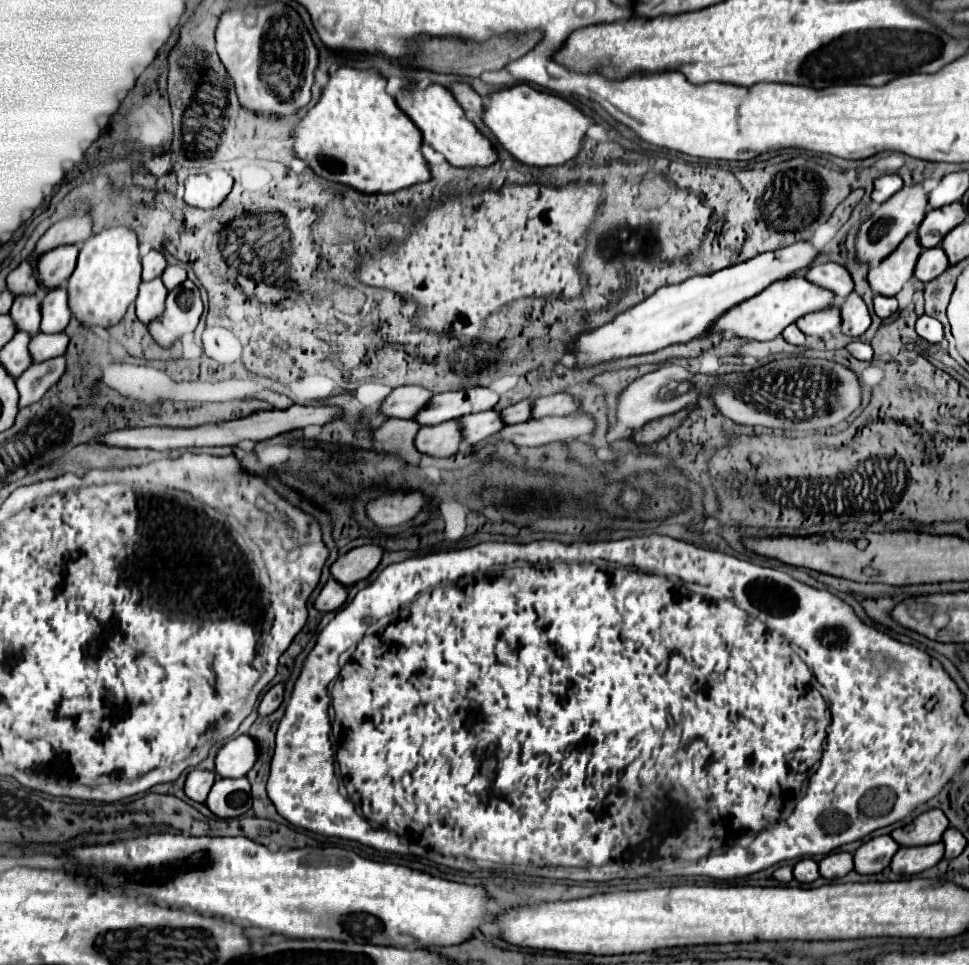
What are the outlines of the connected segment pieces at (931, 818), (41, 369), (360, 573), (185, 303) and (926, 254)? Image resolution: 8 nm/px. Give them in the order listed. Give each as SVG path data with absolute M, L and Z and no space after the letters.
M932 808L922 812L918 818L914 818L910 824L896 828L892 832L892 838L900 846L924 846L924 844L936 844L942 840L942 834L950 826L948 818L942 810Z
M58 356L46 360L42 364L30 366L20 378L16 378L16 386L20 392L20 408L38 402L50 386L54 386L62 374L66 372L66 356Z
M360 546L360 548L350 550L348 554L340 556L330 566L330 572L340 584L350 586L358 580L368 578L368 574L378 566L380 558L382 558L382 548L378 548L378 546Z
M186 280L178 288L168 292L164 312L158 320L152 320L150 334L162 346L170 346L184 334L194 332L202 314L202 300L200 290L194 282Z
M936 246L936 248L924 250L924 252L920 254L918 264L916 264L916 270L914 270L914 276L926 284L926 282L930 282L932 278L940 276L948 266L950 266L948 256L944 254L944 250L942 250L940 246Z

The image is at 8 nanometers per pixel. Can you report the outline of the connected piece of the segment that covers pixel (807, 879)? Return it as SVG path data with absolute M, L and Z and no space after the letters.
M804 858L804 860L800 860L800 862L794 866L794 878L796 878L798 882L802 882L802 884L810 884L810 882L814 882L818 876L820 876L820 874L818 874L818 864L816 864L814 860L810 860L810 858Z

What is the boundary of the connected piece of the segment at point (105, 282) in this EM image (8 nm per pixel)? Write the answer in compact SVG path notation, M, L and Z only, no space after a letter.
M112 226L98 234L92 234L80 250L74 274L68 280L68 296L72 314L82 324L96 324L108 328L118 324L126 314L126 308L136 300L140 286L140 250L138 236L128 226Z

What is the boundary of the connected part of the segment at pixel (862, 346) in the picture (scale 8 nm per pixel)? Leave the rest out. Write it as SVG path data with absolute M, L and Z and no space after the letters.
M856 340L856 342L850 342L848 346L848 352L854 356L854 358L858 358L858 360L872 360L872 346L870 344L866 344L866 342L860 342L860 340Z

